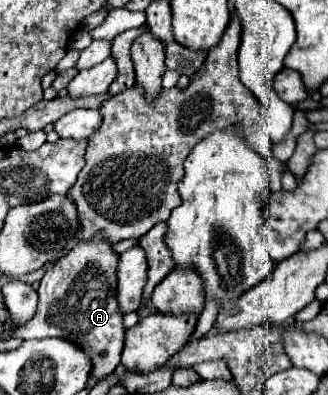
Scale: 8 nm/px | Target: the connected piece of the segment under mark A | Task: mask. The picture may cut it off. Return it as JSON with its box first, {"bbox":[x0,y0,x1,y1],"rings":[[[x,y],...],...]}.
{"bbox":[16,232,124,378],"rings":[[[96,232],[90,240],[80,240],[78,246],[74,246],[66,256],[54,262],[50,270],[46,270],[38,294],[38,312],[30,322],[26,322],[18,332],[16,338],[64,338],[70,340],[82,348],[86,348],[86,354],[92,358],[92,374],[96,378],[104,378],[114,372],[114,368],[120,362],[120,352],[124,348],[124,324],[122,324],[122,310],[118,306],[118,280],[116,280],[116,268],[118,268],[120,254],[114,252],[114,244],[104,238],[102,232]]]}

